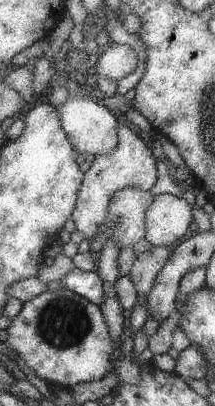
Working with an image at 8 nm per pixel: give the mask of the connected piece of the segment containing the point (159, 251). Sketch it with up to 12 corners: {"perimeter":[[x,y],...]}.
{"perimeter":[[151,246],[135,256],[127,275],[137,295],[152,289],[172,251]]}

